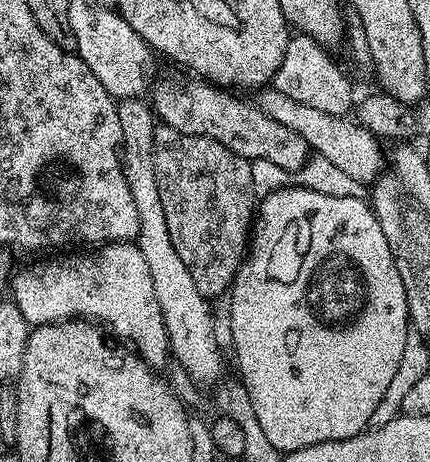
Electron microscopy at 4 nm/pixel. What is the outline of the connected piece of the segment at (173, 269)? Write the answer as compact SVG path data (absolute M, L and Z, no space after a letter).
M141 97L120 100L117 112L121 126L120 152L125 176L129 182L131 197L135 201L135 213L139 217L139 233L135 242L151 273L151 285L155 289L155 301L159 301L159 309L163 313L172 358L177 358L178 363L189 374L191 382L212 388L222 378L223 347L215 337L215 313L209 309L210 300L201 295L199 289L195 289L195 281L191 281L191 273L187 273L179 253L175 253L175 245L171 245L171 233L167 233L167 217L163 217L163 201L159 201L159 185L155 185L153 168L155 112Z

